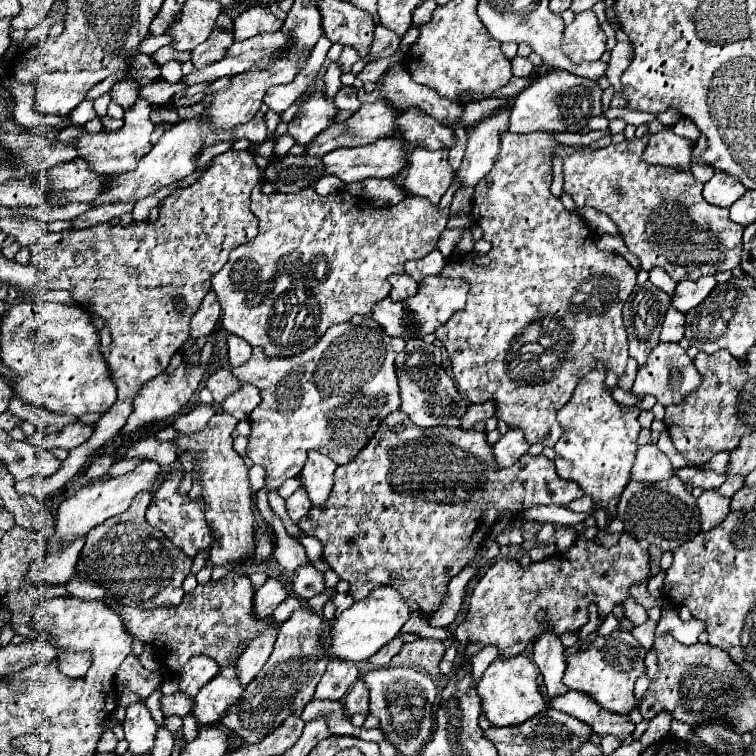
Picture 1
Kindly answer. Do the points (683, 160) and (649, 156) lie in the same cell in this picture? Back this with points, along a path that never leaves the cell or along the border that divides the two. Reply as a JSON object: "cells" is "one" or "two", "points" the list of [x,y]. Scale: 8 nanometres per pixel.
{"cells":"one","points":[[666,159]]}

